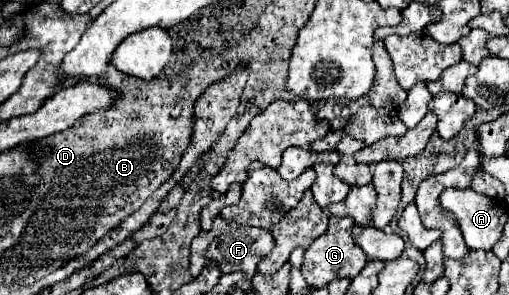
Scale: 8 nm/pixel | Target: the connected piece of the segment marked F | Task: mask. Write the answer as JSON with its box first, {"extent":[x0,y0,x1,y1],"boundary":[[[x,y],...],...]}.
{"extent":[191,215,275,279],"boundary":[[[221,215],[215,217],[213,229],[207,233],[201,233],[199,237],[193,239],[191,243],[191,275],[197,277],[199,271],[207,265],[207,259],[217,261],[221,273],[233,273],[233,271],[243,271],[247,279],[251,279],[257,271],[257,263],[267,257],[275,247],[275,239],[271,231],[259,229],[259,227],[241,227],[235,223],[227,223]]]}

